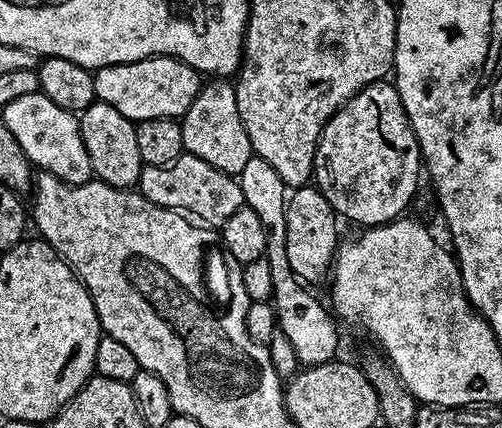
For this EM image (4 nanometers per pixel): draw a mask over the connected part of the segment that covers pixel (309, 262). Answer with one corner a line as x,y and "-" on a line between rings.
308,185
294,188
286,198
286,252
289,265
297,278
304,284
319,283
328,278
333,270
335,252
341,242
335,210
329,201
320,193
318,187

